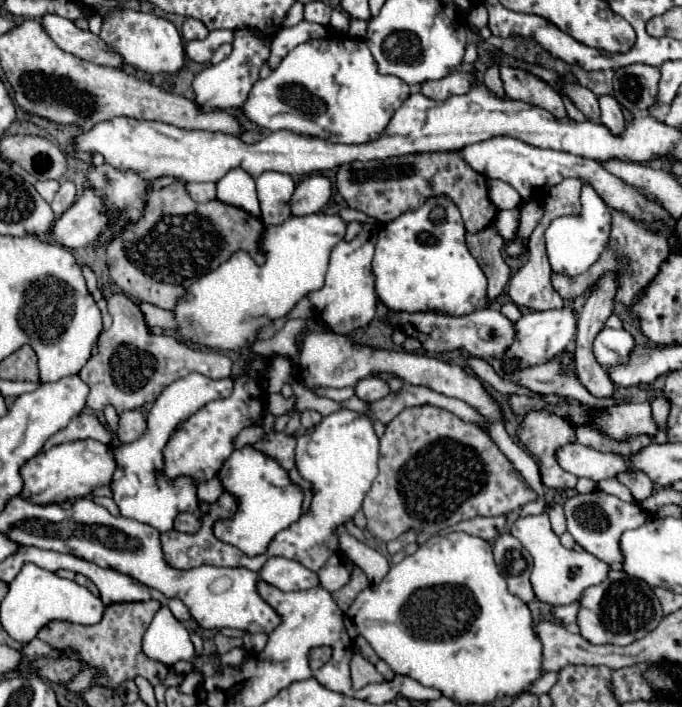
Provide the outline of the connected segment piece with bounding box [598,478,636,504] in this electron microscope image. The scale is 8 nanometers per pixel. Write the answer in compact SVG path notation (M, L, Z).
M608 478L608 480L602 480L602 482L598 482L598 488L602 490L602 492L606 492L606 494L612 494L612 496L618 496L620 500L624 500L624 502L630 502L630 504L634 504L636 500L634 500L634 496L626 490L626 486L622 486L618 480L614 480L614 478Z

